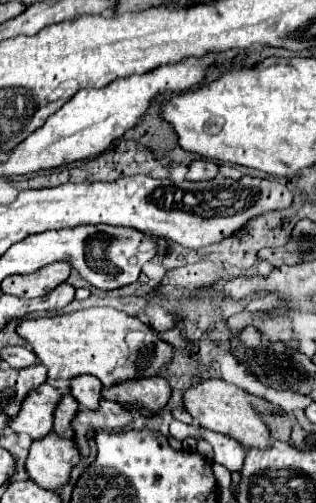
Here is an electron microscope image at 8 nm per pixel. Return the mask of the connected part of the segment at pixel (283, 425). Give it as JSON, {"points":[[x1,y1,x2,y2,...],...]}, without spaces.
{"points":[[284,414,282,418,280,416,268,416,266,424,270,426,270,432,274,434,274,438,278,438,282,442,288,442,290,428,292,428,292,420,290,420,288,414]]}

